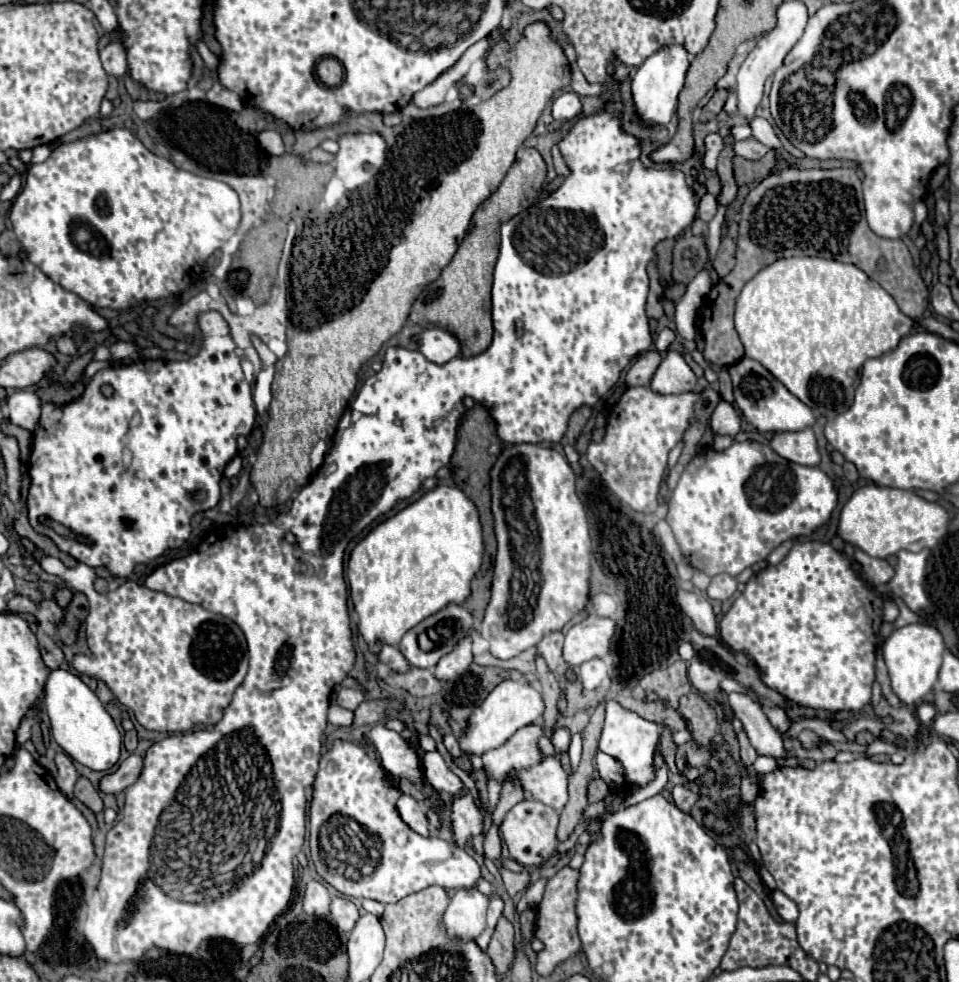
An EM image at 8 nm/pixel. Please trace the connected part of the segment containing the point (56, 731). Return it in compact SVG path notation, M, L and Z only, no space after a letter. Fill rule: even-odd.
M53 670L45 686L45 708L51 720L51 732L55 742L79 764L95 770L107 772L121 758L123 738L117 724L103 708L99 698L81 682L79 676L67 670Z

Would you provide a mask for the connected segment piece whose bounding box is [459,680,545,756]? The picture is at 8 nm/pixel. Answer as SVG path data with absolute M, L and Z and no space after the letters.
M503 680L499 686L493 688L489 698L473 714L469 716L469 728L459 738L461 750L471 754L483 754L485 750L493 750L503 746L519 728L533 724L537 718L541 718L545 712L545 700L537 686L533 686L527 680Z

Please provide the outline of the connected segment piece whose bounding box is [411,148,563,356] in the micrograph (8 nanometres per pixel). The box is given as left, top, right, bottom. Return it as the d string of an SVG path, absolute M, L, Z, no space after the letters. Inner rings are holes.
M521 148L517 152L515 164L509 168L501 186L477 208L473 216L471 232L459 244L457 254L441 276L429 284L429 288L417 298L411 310L411 320L423 326L439 326L455 332L461 340L461 356L475 356L485 352L493 340L493 322L491 322L491 286L493 286L493 268L499 254L499 228L505 220L511 220L523 212L525 204L533 204L543 192L555 192L563 178L555 178L545 186L547 164L535 148Z

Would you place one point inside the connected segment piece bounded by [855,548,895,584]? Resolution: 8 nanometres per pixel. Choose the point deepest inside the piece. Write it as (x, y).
(878, 571)

